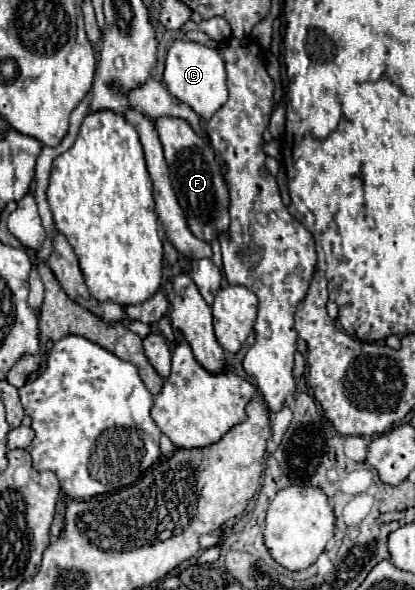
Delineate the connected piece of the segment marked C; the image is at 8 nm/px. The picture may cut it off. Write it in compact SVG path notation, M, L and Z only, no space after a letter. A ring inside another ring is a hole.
M177 39L169 51L165 61L165 83L171 95L179 101L187 103L203 121L209 121L211 115L227 101L227 85L225 85L225 65L217 49L207 47L203 43L195 43L189 39Z

